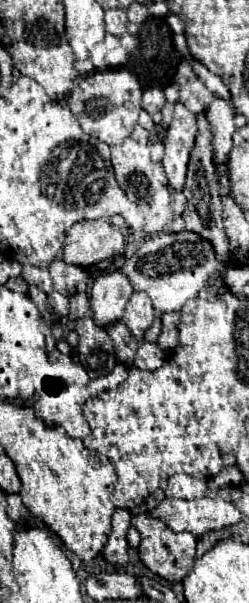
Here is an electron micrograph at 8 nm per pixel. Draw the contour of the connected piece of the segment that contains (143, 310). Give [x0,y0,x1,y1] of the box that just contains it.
[122,293,154,343]

